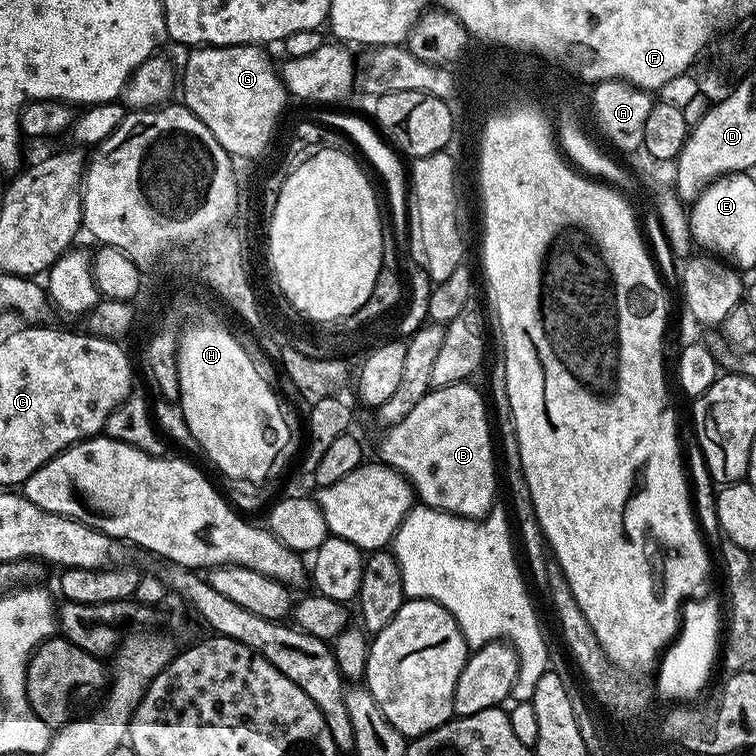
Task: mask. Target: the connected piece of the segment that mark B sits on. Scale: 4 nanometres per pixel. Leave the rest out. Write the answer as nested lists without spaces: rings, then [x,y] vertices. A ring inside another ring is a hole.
[[[448,384],[427,392],[402,422],[385,431],[388,433],[380,444],[379,459],[408,479],[415,499],[423,507],[478,520],[497,503],[498,464],[492,461],[494,432],[488,429],[490,412],[485,397],[483,400],[479,390],[470,385]]]

